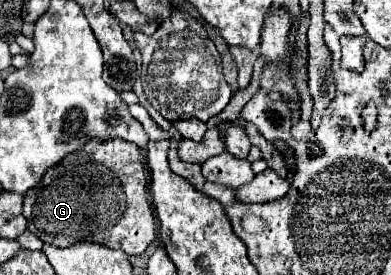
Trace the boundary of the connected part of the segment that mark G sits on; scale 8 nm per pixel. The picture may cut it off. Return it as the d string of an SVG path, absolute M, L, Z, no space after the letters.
M93 138L93 140L89 140L89 142L85 144L85 148L81 148L81 150L77 150L77 152L65 156L57 166L51 166L51 168L45 172L41 184L39 184L37 188L29 190L29 194L25 196L23 216L27 218L27 228L29 228L39 240L43 240L43 242L47 242L47 244L71 246L71 244L75 244L75 242L89 240L89 242L103 244L103 246L107 246L107 248L121 248L121 250L123 250L125 254L129 254L129 256L131 256L131 254L141 254L141 252L153 242L153 238L155 238L155 216L153 216L153 206L151 206L151 202L149 202L147 184L149 184L149 182L147 182L145 164L143 164L143 158L141 158L141 152L139 152L137 146L133 146L133 144L125 142L125 140L109 140L109 142L105 142L105 140Z

